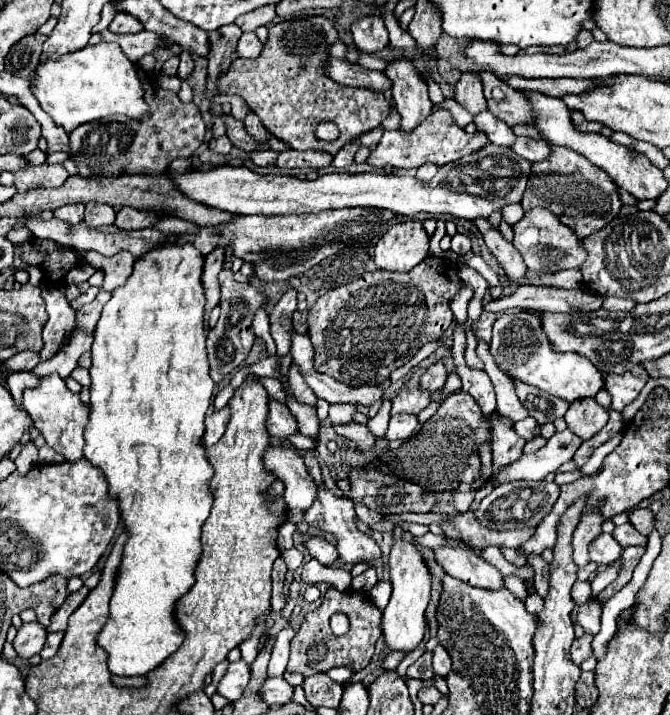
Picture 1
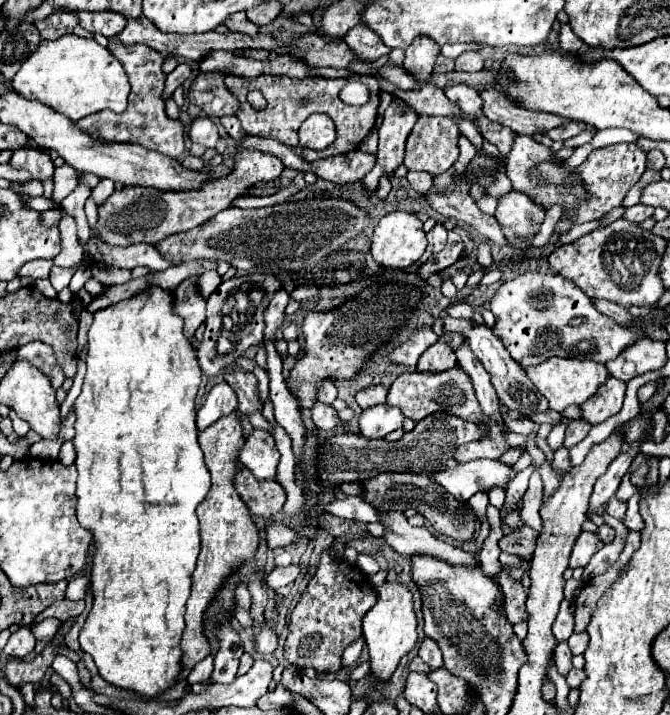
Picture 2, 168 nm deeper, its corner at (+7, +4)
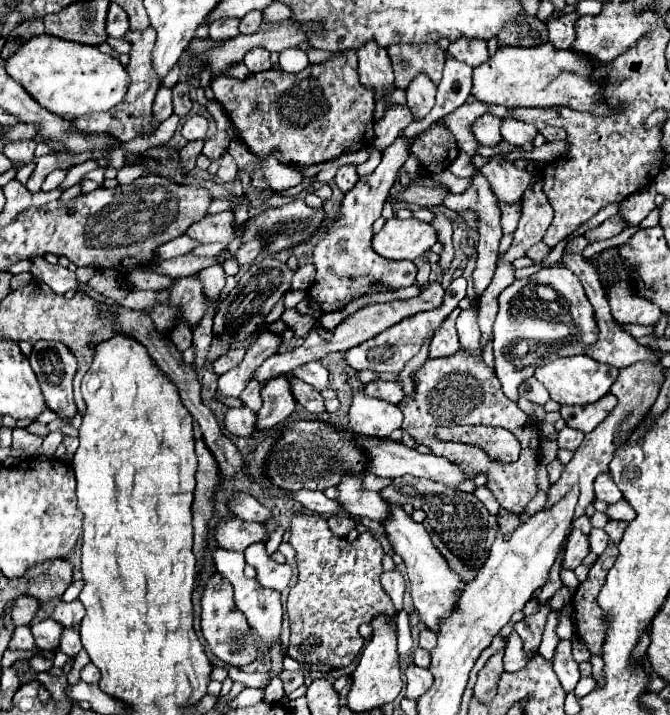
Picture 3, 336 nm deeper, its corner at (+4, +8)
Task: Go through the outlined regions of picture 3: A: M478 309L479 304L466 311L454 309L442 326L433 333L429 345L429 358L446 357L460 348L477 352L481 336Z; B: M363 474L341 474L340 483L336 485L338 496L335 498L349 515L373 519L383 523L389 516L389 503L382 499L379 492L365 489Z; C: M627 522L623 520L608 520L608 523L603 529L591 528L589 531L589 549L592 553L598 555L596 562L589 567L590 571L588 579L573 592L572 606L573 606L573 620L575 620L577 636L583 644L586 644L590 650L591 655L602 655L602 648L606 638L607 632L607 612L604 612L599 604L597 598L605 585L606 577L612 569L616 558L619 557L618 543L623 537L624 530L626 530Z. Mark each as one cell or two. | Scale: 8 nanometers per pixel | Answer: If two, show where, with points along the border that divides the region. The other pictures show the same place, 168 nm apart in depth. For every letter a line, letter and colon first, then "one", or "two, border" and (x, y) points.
A: two, border (461, 310), (457, 314), (454, 323), (461, 347)
B: one
C: two, border (603, 529), (607, 537), (607, 543), (598, 556)

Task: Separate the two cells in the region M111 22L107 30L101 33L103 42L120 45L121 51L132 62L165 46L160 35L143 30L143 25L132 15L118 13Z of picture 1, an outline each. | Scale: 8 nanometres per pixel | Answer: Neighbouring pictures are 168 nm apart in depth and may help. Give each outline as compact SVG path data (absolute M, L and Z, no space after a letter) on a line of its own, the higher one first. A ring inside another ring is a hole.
M118 13L111 22L107 30L112 33L134 34L143 30L143 25L140 21L127 13Z
M104 30L101 35L103 42L115 42L120 45L121 51L132 62L138 61L144 55L152 54L155 49L165 46L161 36L151 31L140 30L139 33L134 34L116 34Z

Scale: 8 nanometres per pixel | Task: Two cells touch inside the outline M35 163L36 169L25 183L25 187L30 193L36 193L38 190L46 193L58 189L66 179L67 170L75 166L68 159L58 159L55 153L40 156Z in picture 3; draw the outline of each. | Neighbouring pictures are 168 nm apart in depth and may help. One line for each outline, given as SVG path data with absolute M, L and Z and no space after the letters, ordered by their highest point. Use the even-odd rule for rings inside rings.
M48 153L43 157L40 156L40 158L35 160L35 163L36 169L34 169L34 172L30 175L30 179L28 179L27 183L25 183L25 187L30 193L36 193L40 190L40 186L43 184L42 182L45 177L47 177L49 173L52 173L54 169L68 170L72 166L75 166L75 164L68 159L58 159L55 153Z
M54 169L52 173L49 173L47 177L45 177L43 184L40 186L40 190L45 193L48 191L53 191L54 189L58 189L59 185L63 183L66 179L67 170L65 169Z

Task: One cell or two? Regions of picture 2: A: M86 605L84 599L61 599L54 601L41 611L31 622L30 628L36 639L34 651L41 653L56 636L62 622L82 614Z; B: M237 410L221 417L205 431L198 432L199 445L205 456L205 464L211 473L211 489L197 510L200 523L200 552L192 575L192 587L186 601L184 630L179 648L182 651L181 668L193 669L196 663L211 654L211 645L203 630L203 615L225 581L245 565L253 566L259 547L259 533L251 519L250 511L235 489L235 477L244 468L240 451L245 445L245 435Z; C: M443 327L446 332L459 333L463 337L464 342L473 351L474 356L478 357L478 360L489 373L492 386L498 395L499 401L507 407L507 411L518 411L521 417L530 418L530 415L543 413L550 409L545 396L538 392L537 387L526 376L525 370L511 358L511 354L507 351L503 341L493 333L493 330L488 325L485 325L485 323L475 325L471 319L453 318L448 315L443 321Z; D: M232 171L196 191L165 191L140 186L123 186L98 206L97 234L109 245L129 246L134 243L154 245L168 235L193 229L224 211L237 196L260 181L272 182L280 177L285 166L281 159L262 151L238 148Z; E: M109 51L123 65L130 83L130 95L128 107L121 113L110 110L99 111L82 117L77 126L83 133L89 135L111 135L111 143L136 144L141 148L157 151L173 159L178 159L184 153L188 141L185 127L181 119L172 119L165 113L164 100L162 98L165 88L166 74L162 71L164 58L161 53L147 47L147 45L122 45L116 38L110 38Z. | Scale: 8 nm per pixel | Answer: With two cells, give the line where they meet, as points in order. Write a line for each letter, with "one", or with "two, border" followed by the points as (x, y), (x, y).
A: two, border (62, 621), (57, 618), (47, 617), (31, 628)
B: one
C: one
D: one
E: one

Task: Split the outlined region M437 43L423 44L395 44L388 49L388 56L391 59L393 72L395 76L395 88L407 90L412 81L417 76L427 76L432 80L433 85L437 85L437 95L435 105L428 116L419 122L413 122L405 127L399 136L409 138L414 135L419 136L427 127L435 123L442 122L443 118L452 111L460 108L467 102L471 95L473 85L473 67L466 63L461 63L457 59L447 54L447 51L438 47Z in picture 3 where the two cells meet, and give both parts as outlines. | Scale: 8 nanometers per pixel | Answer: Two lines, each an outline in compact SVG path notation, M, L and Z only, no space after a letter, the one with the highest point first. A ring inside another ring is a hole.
M437 43L395 44L388 49L395 76L395 88L407 90L417 76L427 76L433 85L443 77L447 51Z
M447 56L443 77L437 86L435 105L428 116L419 122L413 122L405 127L399 136L409 138L419 136L427 127L442 122L443 118L452 111L460 108L471 95L473 85L473 67L461 63L452 56Z

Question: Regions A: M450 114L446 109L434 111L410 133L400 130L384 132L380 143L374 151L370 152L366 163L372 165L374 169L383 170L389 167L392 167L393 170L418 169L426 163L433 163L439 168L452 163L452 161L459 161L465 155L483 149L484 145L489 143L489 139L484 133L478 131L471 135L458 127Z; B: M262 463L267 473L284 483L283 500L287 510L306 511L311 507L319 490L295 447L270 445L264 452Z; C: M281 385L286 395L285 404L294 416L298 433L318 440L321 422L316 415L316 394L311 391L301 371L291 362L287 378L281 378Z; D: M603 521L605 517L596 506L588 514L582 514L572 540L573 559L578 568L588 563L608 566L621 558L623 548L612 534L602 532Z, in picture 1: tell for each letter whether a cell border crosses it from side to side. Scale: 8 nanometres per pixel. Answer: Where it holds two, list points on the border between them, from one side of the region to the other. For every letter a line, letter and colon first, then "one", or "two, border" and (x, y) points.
A: one
B: one
C: two, border (287, 378), (291, 394), (298, 401), (315, 406)
D: two, border (602, 532), (588, 546), (590, 562)

